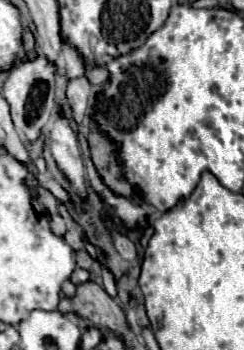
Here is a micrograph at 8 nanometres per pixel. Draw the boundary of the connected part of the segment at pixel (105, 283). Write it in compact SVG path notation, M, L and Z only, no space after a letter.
M103 269L103 271L101 271L101 287L103 287L111 297L117 297L115 279L113 279L113 275L111 275L107 269Z

